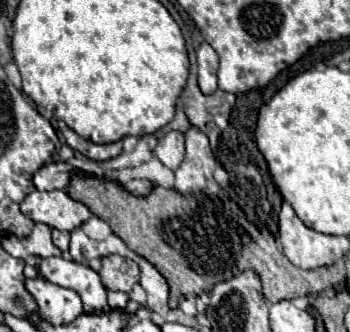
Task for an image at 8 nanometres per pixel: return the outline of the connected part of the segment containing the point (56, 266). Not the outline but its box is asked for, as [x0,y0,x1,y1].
[40,257,108,313]

